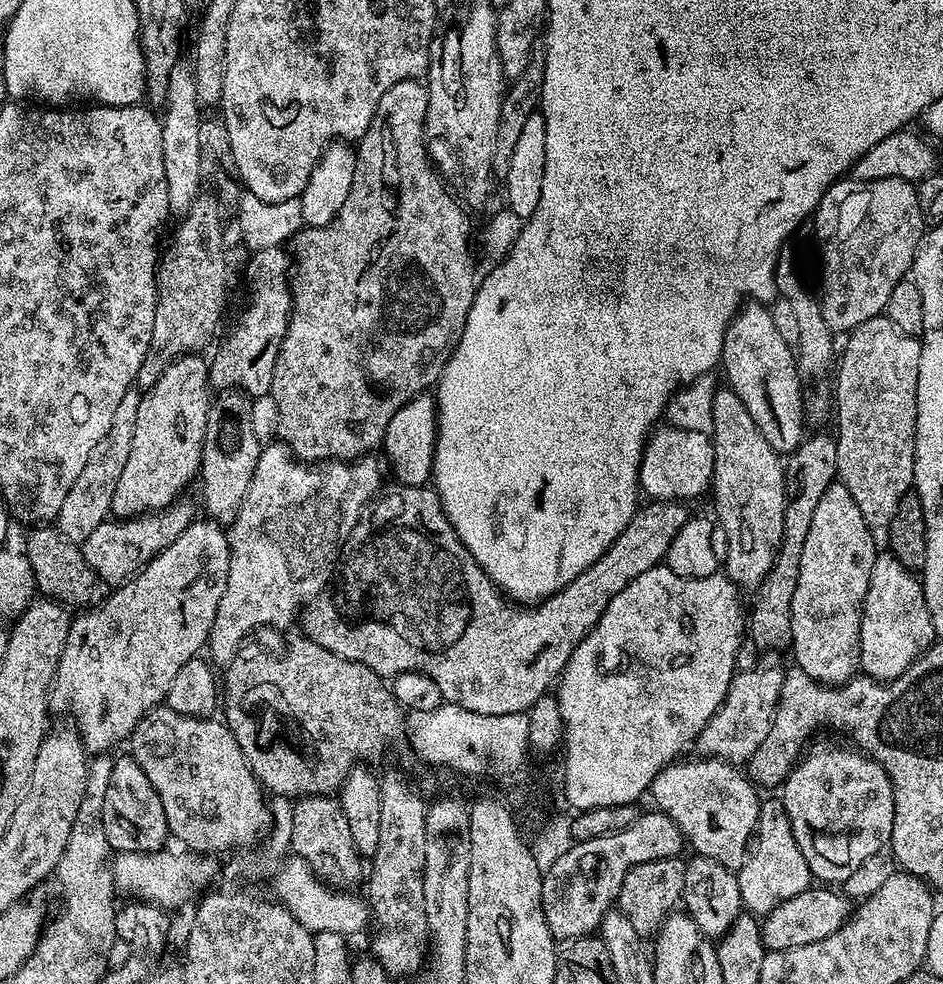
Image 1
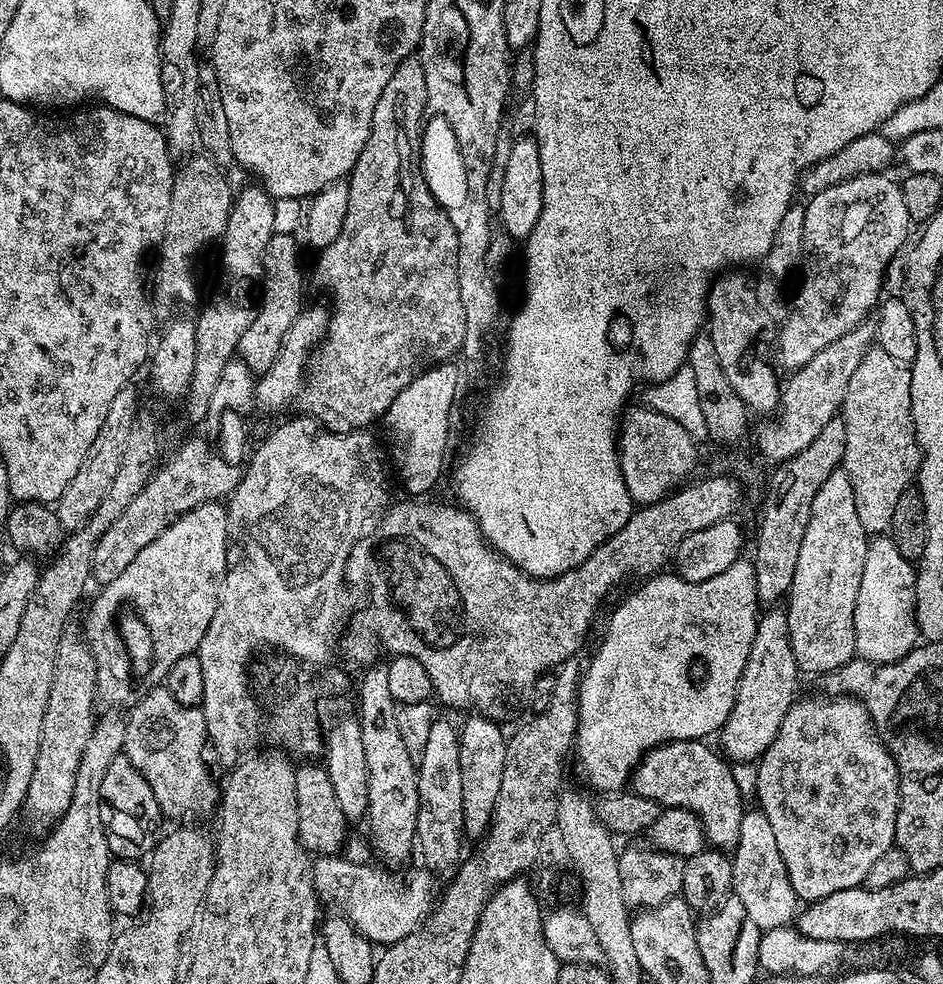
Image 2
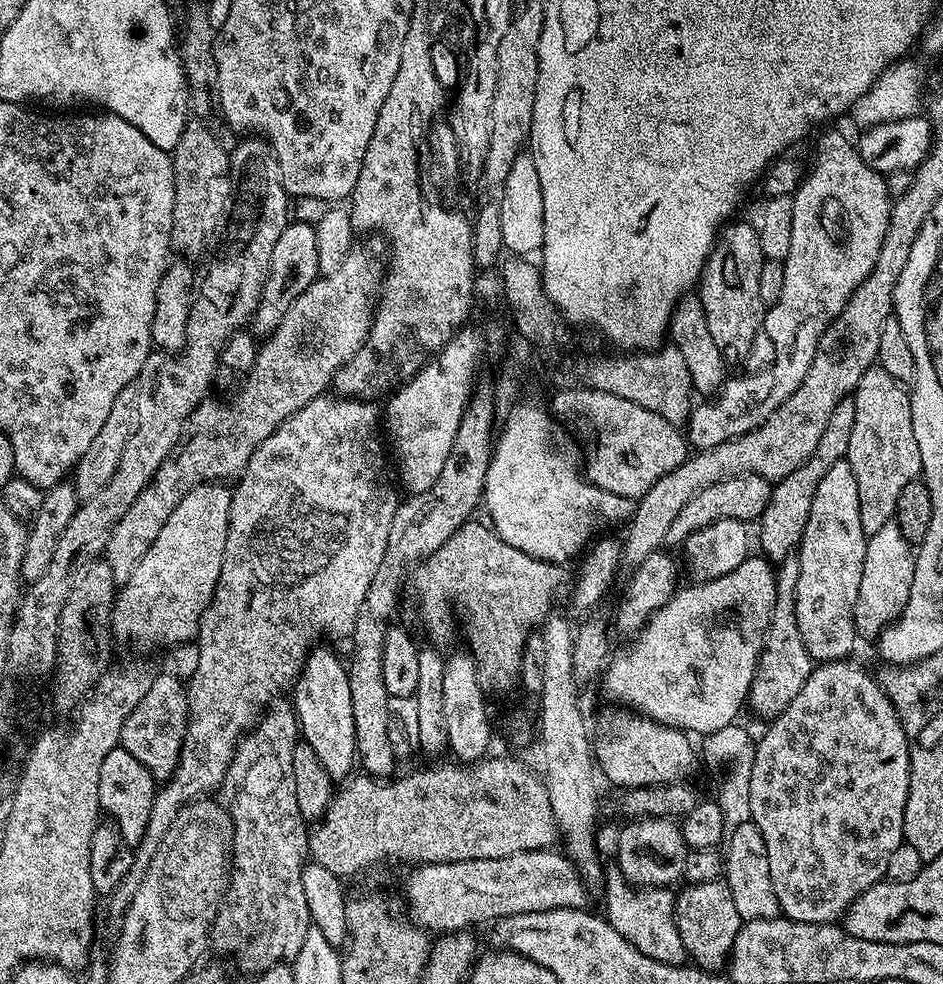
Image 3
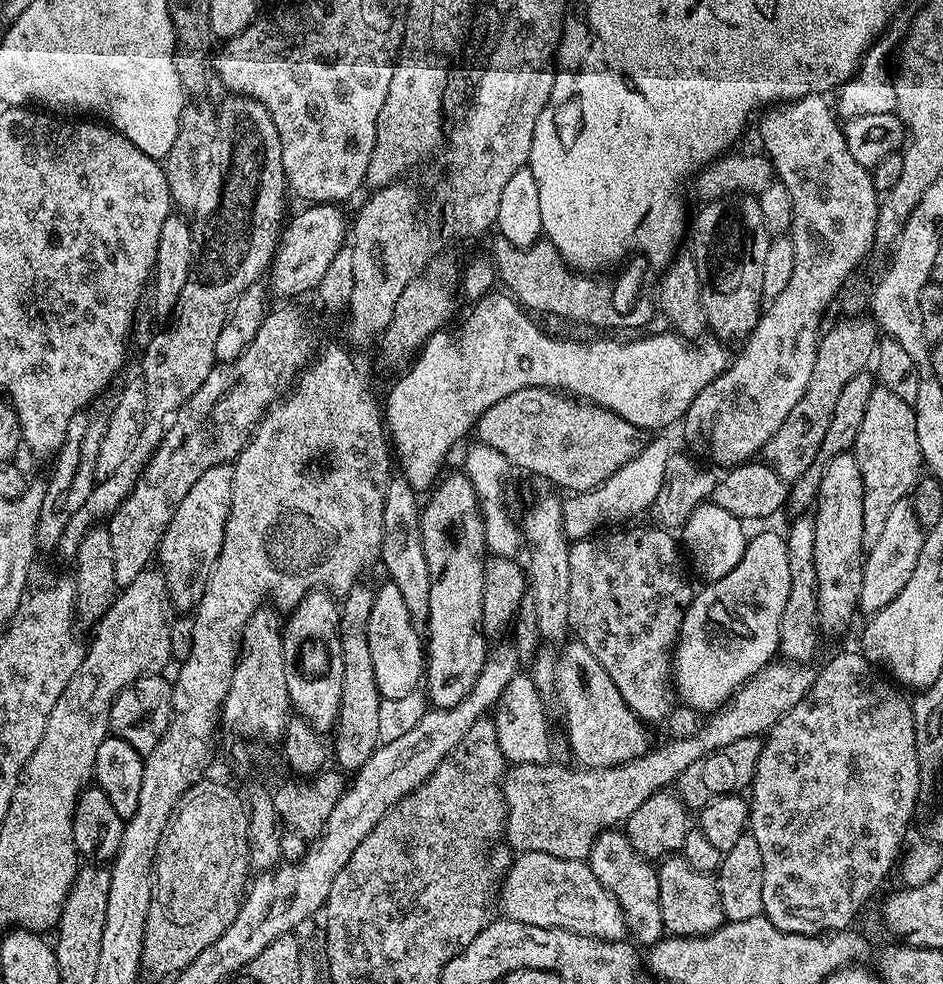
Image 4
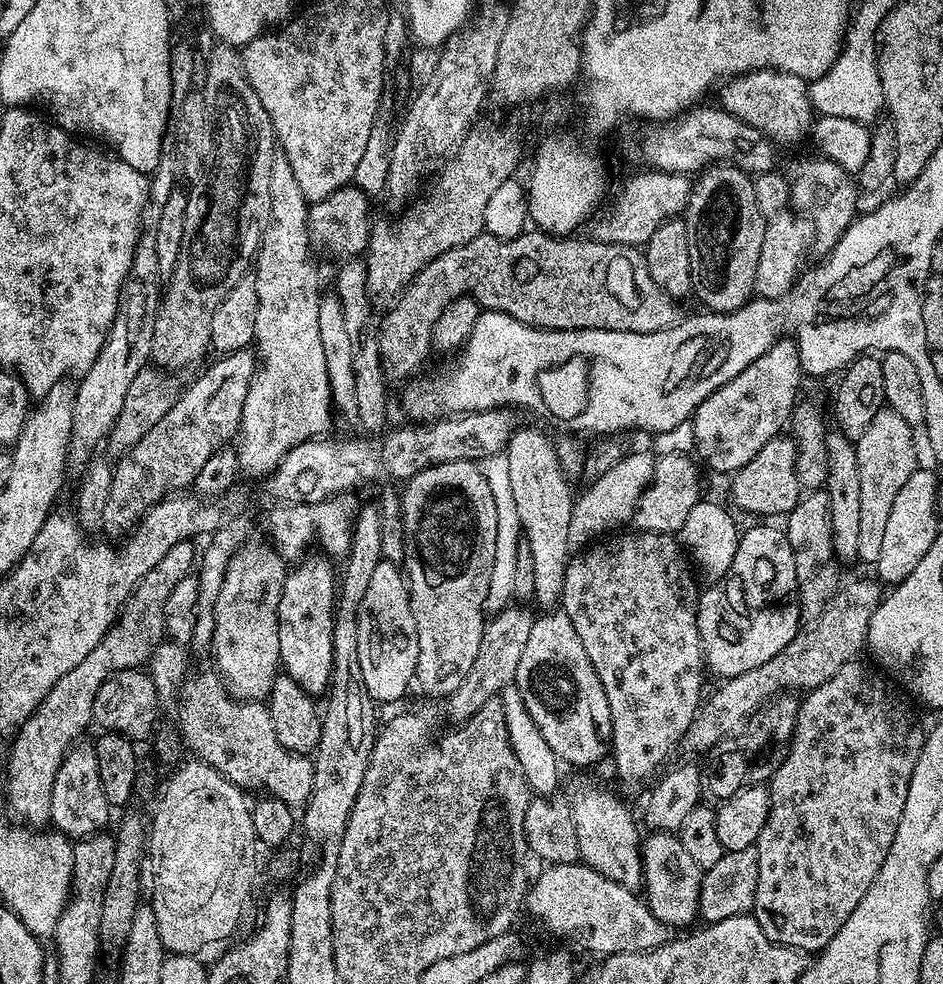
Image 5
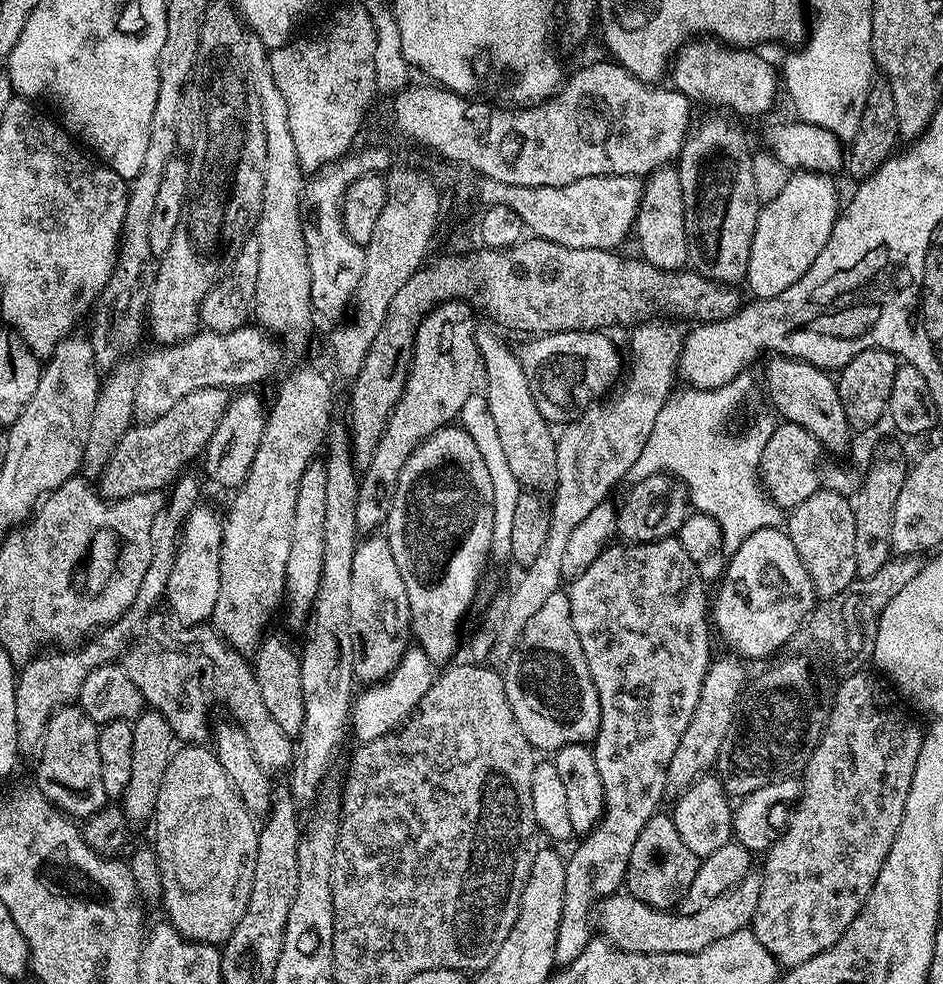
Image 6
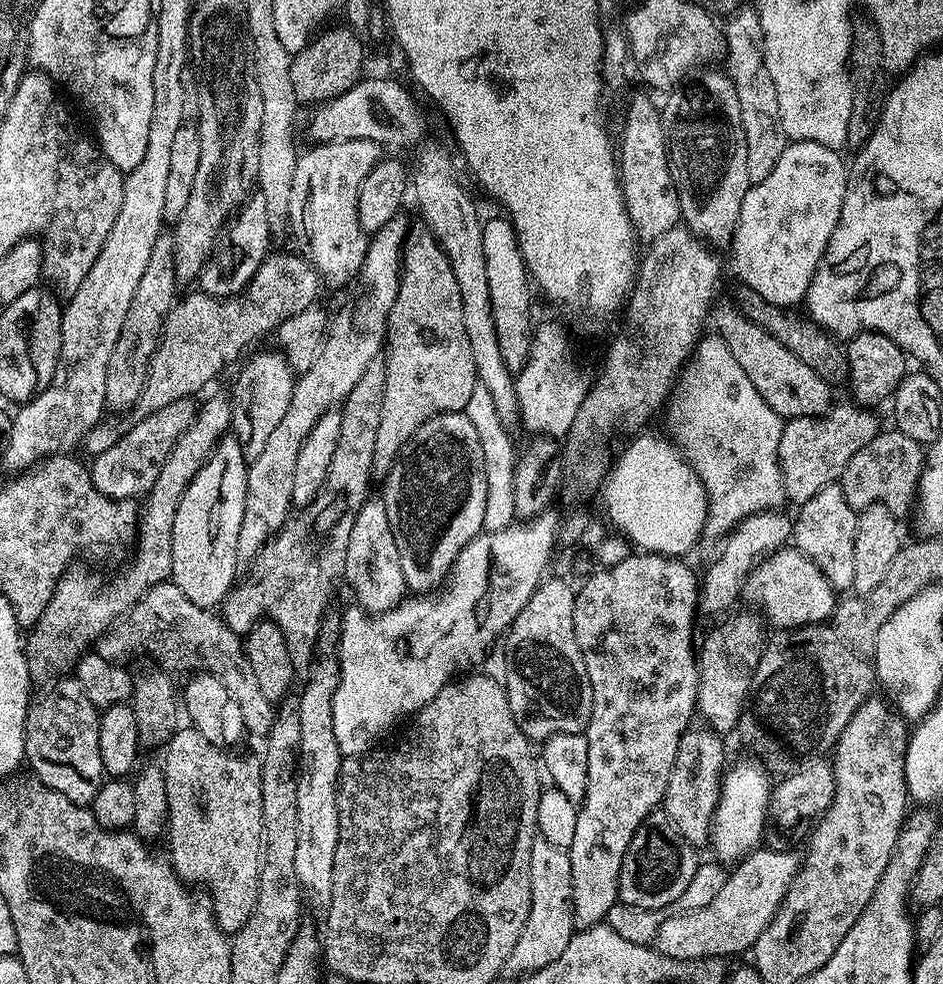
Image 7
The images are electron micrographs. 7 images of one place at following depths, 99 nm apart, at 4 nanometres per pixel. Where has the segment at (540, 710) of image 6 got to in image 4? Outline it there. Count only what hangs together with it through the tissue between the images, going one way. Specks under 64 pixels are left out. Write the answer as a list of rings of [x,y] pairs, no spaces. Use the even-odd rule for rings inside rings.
[[[579,642],[565,643],[560,656],[555,656],[547,650],[541,651],[530,668],[530,675],[539,692],[546,694],[549,701],[557,700],[564,711],[564,732],[568,735],[568,744],[572,752],[581,760],[584,768],[609,768],[636,760],[642,754],[646,754],[650,747],[645,721],[635,716],[630,706],[618,694],[618,686],[614,686],[614,678],[606,674],[602,662],[586,650],[586,646]]]

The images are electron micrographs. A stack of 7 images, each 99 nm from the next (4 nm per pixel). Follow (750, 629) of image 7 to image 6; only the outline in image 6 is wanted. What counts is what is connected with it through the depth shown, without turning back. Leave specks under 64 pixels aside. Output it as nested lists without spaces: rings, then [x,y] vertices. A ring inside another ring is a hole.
[[[717,655],[706,670],[706,678],[702,682],[702,690],[698,698],[698,706],[694,706],[694,718],[686,726],[686,734],[682,734],[682,742],[678,742],[678,750],[674,750],[674,758],[670,758],[668,767],[668,788],[683,790],[700,779],[713,767],[720,753],[720,747],[737,719],[738,701],[745,687],[745,665],[735,655]]]

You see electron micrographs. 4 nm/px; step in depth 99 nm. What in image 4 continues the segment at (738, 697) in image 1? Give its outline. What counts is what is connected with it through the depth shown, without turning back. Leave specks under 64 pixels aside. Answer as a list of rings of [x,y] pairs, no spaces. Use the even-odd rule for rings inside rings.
[[[800,514],[786,531],[786,550],[790,558],[790,598],[786,598],[786,610],[782,610],[779,655],[785,661],[808,664],[816,652],[818,637],[818,598],[816,597],[816,571],[814,570],[815,519]]]

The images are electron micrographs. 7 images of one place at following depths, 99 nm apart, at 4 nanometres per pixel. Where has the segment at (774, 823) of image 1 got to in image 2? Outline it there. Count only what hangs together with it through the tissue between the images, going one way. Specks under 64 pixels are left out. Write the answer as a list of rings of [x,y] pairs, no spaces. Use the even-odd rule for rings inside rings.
[[[759,808],[745,811],[742,830],[738,834],[738,842],[731,862],[734,894],[740,899],[742,906],[746,906],[748,920],[754,922],[754,926],[759,928],[761,933],[775,928],[789,927],[790,922],[795,921],[798,915],[792,908],[772,908],[772,904],[756,904],[756,900],[768,900],[768,892],[764,892],[764,884],[772,884],[772,888],[776,888],[776,892],[772,892],[772,900],[780,900],[780,896],[788,896],[790,884],[782,856],[777,850],[777,843],[774,842],[774,830],[770,827],[770,820]],[[772,872],[776,872],[776,876],[772,876]],[[768,876],[772,876],[772,880],[768,880]]]

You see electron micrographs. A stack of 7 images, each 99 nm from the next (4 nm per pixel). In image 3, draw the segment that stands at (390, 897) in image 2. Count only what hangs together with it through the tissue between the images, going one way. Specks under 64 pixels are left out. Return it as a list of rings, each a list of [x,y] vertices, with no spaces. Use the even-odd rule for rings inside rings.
[[[541,850],[539,852],[519,852],[513,856],[503,856],[502,858],[494,858],[493,860],[453,860],[446,864],[421,864],[413,867],[412,872],[408,876],[408,881],[404,884],[404,896],[406,901],[406,912],[413,924],[418,928],[423,928],[438,934],[452,933],[459,930],[469,929],[470,924],[484,924],[503,920],[505,916],[513,916],[514,914],[526,914],[527,912],[545,912],[546,910],[558,910],[559,908],[584,908],[587,905],[589,885],[586,883],[576,865],[568,859],[567,855],[556,853],[556,850]]]

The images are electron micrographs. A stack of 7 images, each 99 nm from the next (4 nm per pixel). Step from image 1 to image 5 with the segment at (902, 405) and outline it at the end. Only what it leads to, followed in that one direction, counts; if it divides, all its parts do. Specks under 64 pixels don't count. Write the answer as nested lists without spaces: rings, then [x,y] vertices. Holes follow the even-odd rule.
[[[887,406],[878,410],[866,426],[866,434],[854,441],[858,454],[858,482],[860,483],[860,520],[858,522],[858,560],[859,563],[874,566],[882,551],[882,541],[890,509],[898,490],[902,490],[906,478],[914,474],[918,467],[916,461],[916,436],[913,425]]]

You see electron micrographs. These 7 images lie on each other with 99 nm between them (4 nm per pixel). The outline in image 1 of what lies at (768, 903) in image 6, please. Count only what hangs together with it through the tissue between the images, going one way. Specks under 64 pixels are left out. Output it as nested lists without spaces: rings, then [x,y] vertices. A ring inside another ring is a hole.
[[[824,748],[812,757],[809,755],[801,759],[782,785],[785,812],[802,857],[806,858],[813,877],[828,886],[843,885],[844,880],[850,878],[850,874],[854,874],[862,862],[866,862],[866,858],[889,847],[894,830],[894,814],[898,811],[896,795],[892,792],[892,783],[886,770],[882,770],[877,760],[871,760],[859,750],[848,748]]]

